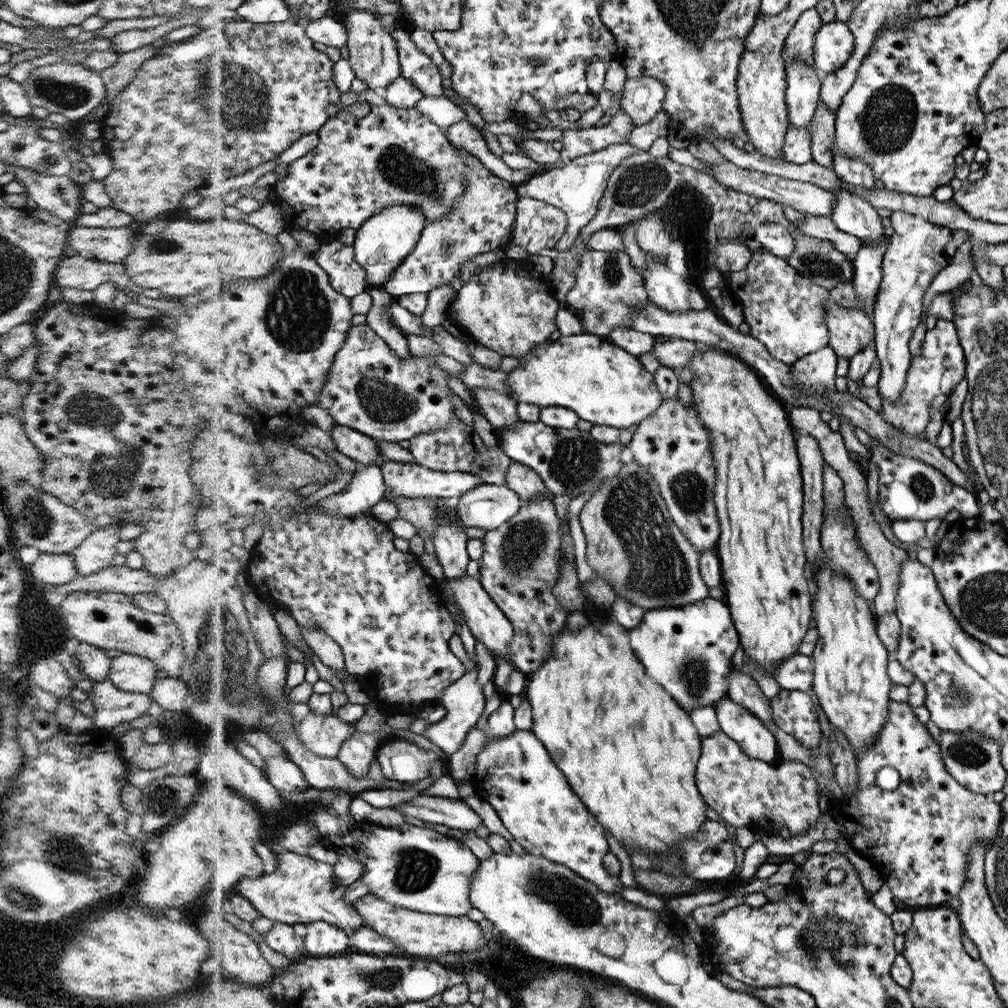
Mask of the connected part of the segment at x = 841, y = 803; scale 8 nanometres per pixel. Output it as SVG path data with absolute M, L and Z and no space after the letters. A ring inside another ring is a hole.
M890 703L888 720L880 731L876 743L859 750L858 753L858 785L850 793L836 796L833 805L840 816L850 846L872 862L872 866L880 872L884 883L888 884L892 894L900 902L910 907L938 906L952 896L956 896L963 888L968 876L968 853L974 843L990 842L1000 826L1000 806L992 804L988 795L976 794L968 790L952 774L942 761L940 746L930 736L928 728L920 723L915 710L909 703ZM885 766L893 766L900 772L900 786L896 790L882 790L876 780L878 771Z

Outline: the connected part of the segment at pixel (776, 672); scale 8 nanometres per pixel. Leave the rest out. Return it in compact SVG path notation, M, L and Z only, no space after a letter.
M798 653L782 659L772 669L771 676L776 679L782 689L808 692L813 688L813 673L811 657Z

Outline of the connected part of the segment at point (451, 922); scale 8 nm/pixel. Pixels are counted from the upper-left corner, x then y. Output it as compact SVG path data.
M372 892L359 898L353 905L366 920L368 927L393 939L397 948L404 950L411 957L435 959L450 952L480 952L482 949L485 950L483 954L491 953L486 950L486 947L492 947L492 941L490 943L486 941L479 923L467 915L442 916L409 910L385 902L383 898Z

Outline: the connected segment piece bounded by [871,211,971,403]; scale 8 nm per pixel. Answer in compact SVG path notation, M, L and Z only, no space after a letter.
M891 211L889 217L892 221L890 224L894 229L894 234L889 237L888 249L884 254L882 262L882 282L871 320L875 323L876 357L879 358L881 364L881 373L877 386L878 393L882 401L886 399L896 403L896 399L900 397L900 393L902 393L902 389L905 387L906 375L908 374L908 369L912 361L908 346L914 330L920 324L924 290L930 286L930 282L934 280L935 274L938 274L938 272L948 266L951 256L958 250L958 247L966 242L966 239L971 239L971 237L965 231L951 230L937 226L925 217L904 211Z

